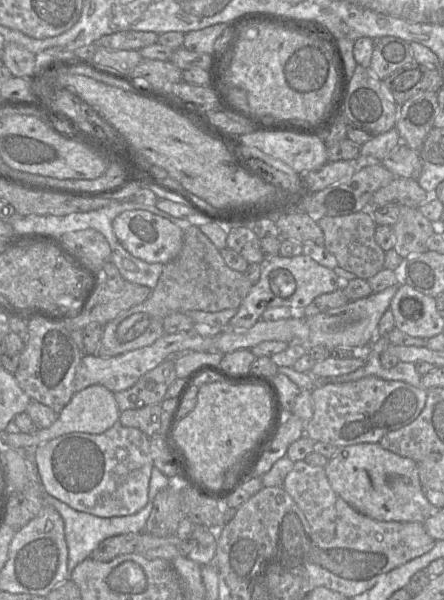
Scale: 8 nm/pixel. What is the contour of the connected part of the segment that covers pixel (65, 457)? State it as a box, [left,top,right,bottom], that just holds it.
[34,423,154,517]

